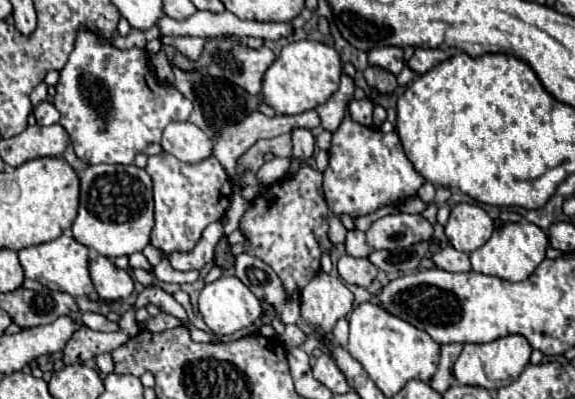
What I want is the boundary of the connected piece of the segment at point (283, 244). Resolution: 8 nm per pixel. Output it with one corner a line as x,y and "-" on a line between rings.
301,163
301,167
291,173
285,175
285,179
275,181
273,185
265,187
261,191
259,197
255,197
251,201
251,205
247,207
247,211
243,213
241,221
239,221
239,231
245,237
243,245
245,245
245,253
265,261
281,279
281,285
285,287
287,293
287,301
297,299
297,303
301,303
301,291
303,287
321,271
319,263
323,255
329,255
335,247
335,243
329,239
329,207
325,203
325,195
323,195
323,177
321,171
317,171
315,167

